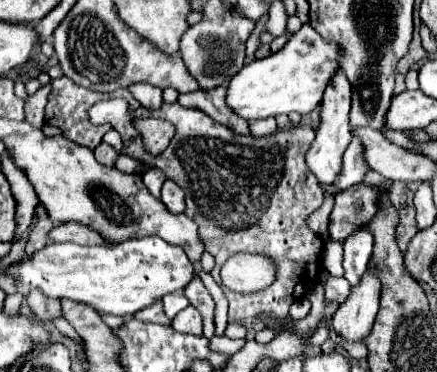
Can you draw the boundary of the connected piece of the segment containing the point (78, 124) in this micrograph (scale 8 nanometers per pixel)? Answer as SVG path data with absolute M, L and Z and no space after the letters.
M60 77L60 79L54 79L52 81L52 93L48 97L48 105L46 105L46 115L44 115L44 121L48 125L54 125L54 127L60 127L62 129L62 135L78 145L84 145L88 149L96 149L100 143L102 143L102 135L112 127L110 123L106 125L94 125L90 123L88 119L88 109L100 101L100 99L110 99L110 97L124 97L128 99L130 103L130 111L138 109L140 103L134 99L134 95L128 91L128 89L120 89L120 91L114 91L114 93L94 93L94 91L88 91L76 83L72 83L68 77Z

